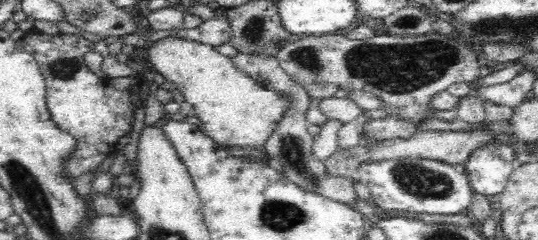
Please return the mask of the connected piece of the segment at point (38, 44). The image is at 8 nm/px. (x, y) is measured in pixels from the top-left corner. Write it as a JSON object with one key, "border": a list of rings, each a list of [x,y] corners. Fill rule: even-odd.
{"border":[[[29,31],[17,45],[29,52],[39,64],[45,78],[46,103],[52,122],[75,138],[75,147],[61,160],[62,174],[70,179],[94,171],[114,148],[120,136],[132,131],[136,106],[131,90],[121,92],[102,82],[84,63],[84,54],[93,50],[95,42],[75,34],[43,34]]]}

